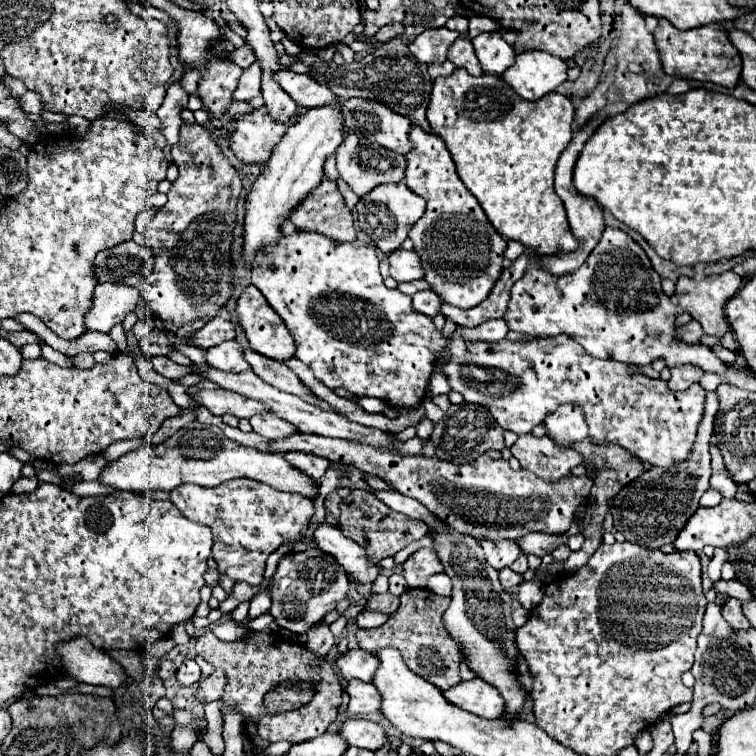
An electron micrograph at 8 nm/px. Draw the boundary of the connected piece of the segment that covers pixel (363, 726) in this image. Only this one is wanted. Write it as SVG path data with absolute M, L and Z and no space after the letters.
M349 719L341 725L339 733L349 745L369 751L379 751L387 741L385 729L369 719Z

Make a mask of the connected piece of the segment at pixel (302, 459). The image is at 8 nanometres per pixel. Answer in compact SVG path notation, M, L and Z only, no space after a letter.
M289 451L289 453L283 453L283 457L307 475L325 475L327 467L331 465L329 461L325 461L325 457L317 457L317 455L301 453L301 451Z

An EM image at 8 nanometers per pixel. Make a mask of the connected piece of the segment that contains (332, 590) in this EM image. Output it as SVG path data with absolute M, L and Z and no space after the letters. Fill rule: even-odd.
M307 551L307 553L287 557L287 565L281 567L283 563L279 563L277 573L273 577L275 581L271 589L273 605L269 613L275 617L279 627L289 629L297 635L305 633L309 627L319 623L329 611L335 609L335 605L341 599L347 597L347 591L349 591L349 577L341 569L341 565L337 565L333 557L331 561L325 561L323 557L311 557L313 553L319 553L319 551ZM293 565L301 565L301 567L293 567Z

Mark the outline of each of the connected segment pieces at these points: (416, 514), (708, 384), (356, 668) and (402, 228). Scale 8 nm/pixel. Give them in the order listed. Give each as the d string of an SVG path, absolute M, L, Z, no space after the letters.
M387 489L387 491L373 491L373 495L379 501L383 501L385 505L389 505L391 509L395 509L399 513L405 513L407 517L421 519L421 521L425 521L429 525L445 525L439 517L429 513L429 509L425 509L425 505L421 505L419 501L413 501L409 497L403 497L401 493L393 493L391 489Z
M705 373L705 375L699 379L699 385L701 385L705 391L715 391L719 383L721 383L721 377L715 375L715 373Z
M349 649L337 657L335 667L345 681L351 679L371 681L373 671L377 669L377 657L373 657L373 653L363 649Z
M381 185L379 189L373 189L373 193L365 195L361 203L355 207L357 219L361 229L373 239L373 243L383 251L383 253L393 253L401 249L401 243L407 239L411 227L421 219L425 213L425 201L417 197L407 185Z

